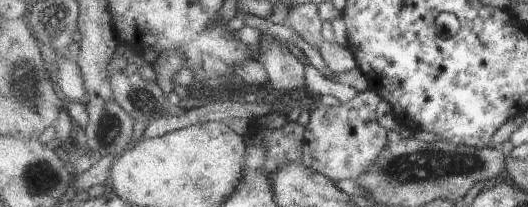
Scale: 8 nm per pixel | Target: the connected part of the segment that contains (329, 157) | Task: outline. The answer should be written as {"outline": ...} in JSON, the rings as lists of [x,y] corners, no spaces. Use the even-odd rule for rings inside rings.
{"outline":[[[367,89],[359,92],[348,102],[340,103],[339,106],[326,106],[319,103],[310,113],[311,119],[305,127],[302,164],[312,168],[314,172],[324,174],[324,176],[334,182],[350,179],[355,181],[360,176],[364,176],[368,172],[368,168],[372,168],[372,164],[378,162],[384,148],[388,148],[391,132],[378,122],[378,114],[376,114],[376,108],[378,108],[378,102],[381,99],[374,89]]]}

